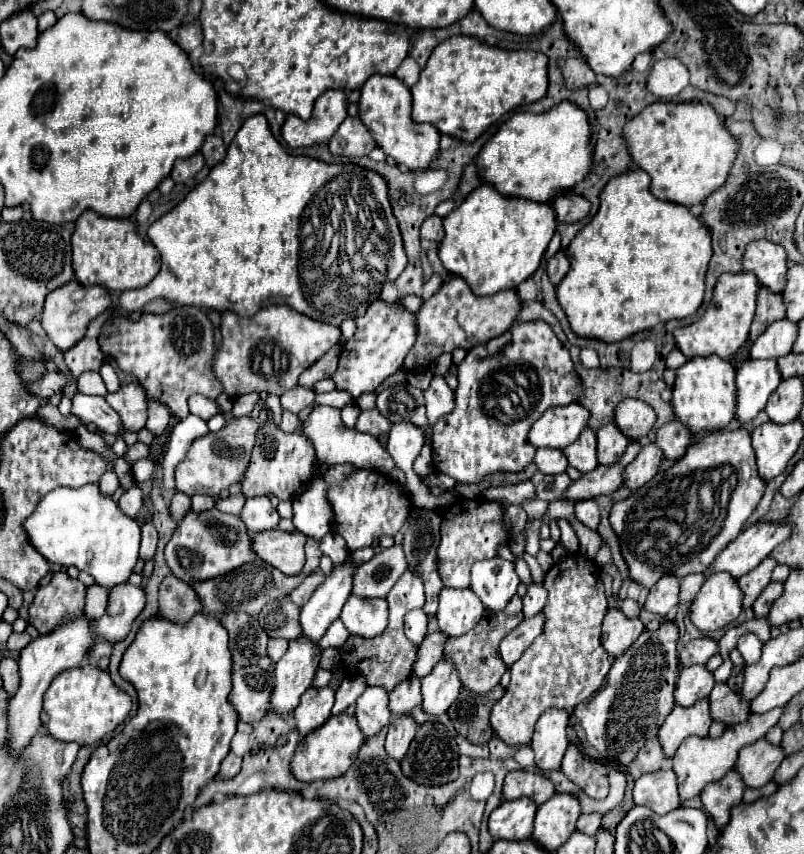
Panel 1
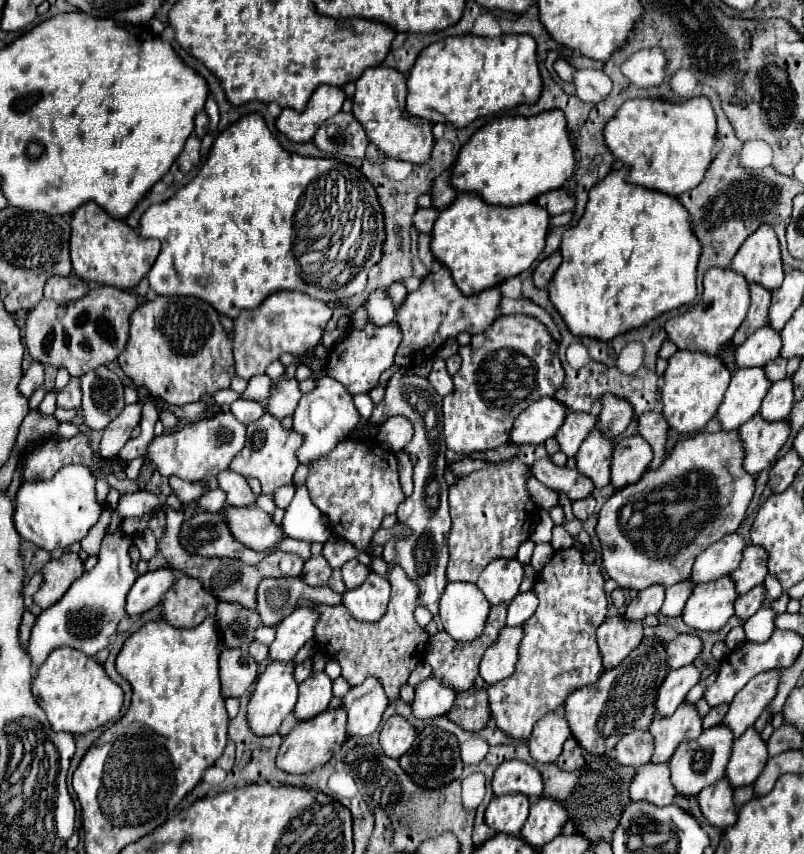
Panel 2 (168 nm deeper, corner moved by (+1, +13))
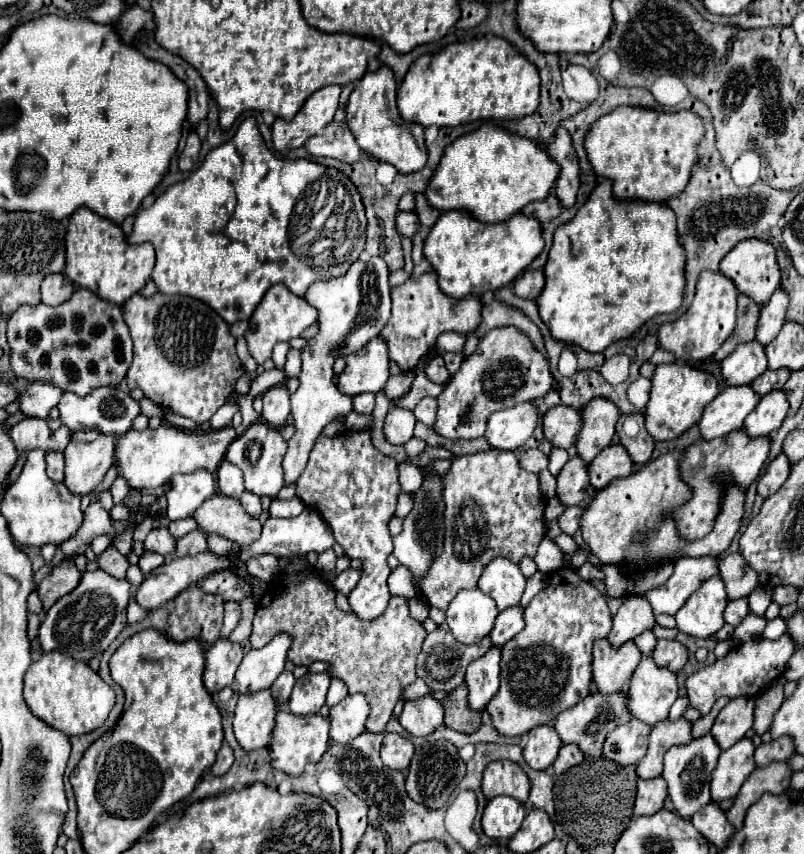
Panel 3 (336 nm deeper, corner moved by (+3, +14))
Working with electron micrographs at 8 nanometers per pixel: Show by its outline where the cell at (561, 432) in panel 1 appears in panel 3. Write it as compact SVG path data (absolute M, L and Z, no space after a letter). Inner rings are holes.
M524 402L516 404L516 408L494 412L486 428L486 438L492 448L514 452L516 448L524 446L540 422L540 414L536 410L538 408L534 402Z

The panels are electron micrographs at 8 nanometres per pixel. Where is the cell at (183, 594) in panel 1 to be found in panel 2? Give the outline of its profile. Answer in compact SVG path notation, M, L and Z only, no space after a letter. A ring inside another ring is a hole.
M182 575L166 593L162 605L166 623L178 629L190 629L200 625L206 617L216 615L218 599L208 593L198 579Z

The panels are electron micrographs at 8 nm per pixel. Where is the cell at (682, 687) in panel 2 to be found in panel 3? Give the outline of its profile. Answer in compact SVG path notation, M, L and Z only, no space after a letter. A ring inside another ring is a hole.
M642 658L630 680L630 702L634 718L654 726L668 718L670 706L678 698L676 674L656 666L650 658Z

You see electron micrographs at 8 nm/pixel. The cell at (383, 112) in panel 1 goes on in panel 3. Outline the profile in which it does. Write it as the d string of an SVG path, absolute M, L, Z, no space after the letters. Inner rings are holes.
M380 66L376 72L366 72L366 76L352 90L346 106L346 122L356 136L362 152L368 156L390 162L398 172L410 174L418 172L426 164L426 144L424 128L420 124L406 124L396 108L396 80L388 66Z

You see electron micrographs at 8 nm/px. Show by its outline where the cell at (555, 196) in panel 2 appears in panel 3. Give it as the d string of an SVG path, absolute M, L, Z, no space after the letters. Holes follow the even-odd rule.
M550 194L550 196L544 198L544 200L530 202L522 212L526 212L528 216L538 218L540 222L546 222L546 220L556 218L556 216L562 212L562 204L560 204L560 200L556 198L556 194Z

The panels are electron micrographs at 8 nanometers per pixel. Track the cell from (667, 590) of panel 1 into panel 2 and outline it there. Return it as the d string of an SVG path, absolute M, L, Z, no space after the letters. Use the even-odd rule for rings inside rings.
M652 585L642 589L626 607L622 617L626 621L644 621L646 615L656 615L664 603L664 585Z

